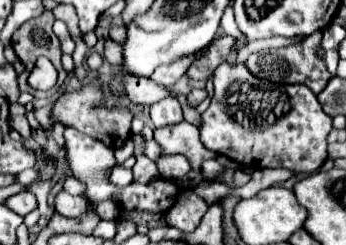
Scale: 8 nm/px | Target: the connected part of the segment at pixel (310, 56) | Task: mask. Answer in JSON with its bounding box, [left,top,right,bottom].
[247,32,329,94]

